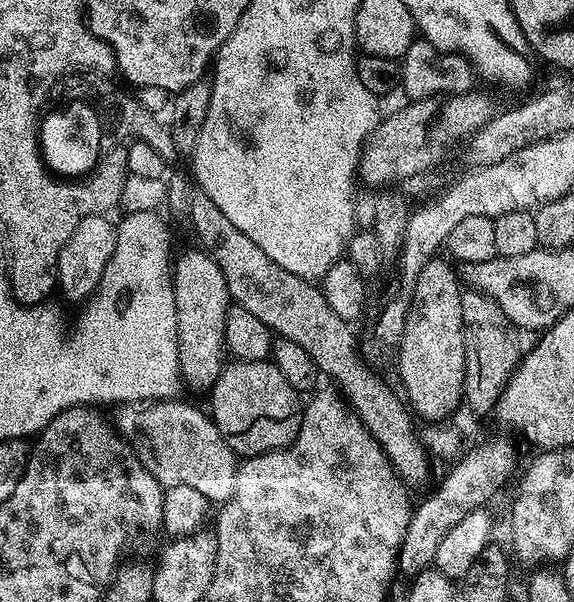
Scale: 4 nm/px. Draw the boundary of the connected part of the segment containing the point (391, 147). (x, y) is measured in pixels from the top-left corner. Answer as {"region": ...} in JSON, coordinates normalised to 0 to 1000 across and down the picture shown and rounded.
{"region":[[[834,151],[713,168],[707,178],[681,186],[672,198],[669,193],[629,244],[629,261],[622,266],[627,302],[631,297],[643,311],[664,311],[657,314],[676,312],[671,311],[676,304],[699,304],[765,269],[801,231],[815,233],[855,196],[852,171]]]}

